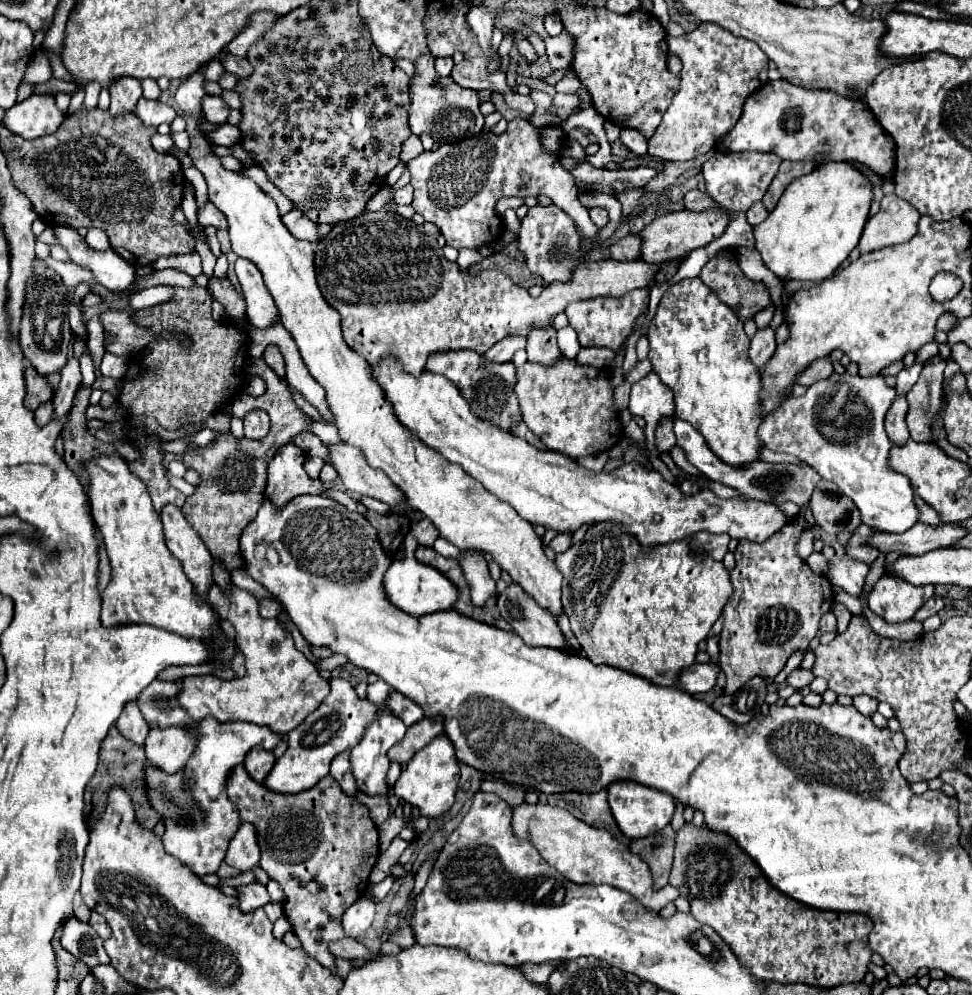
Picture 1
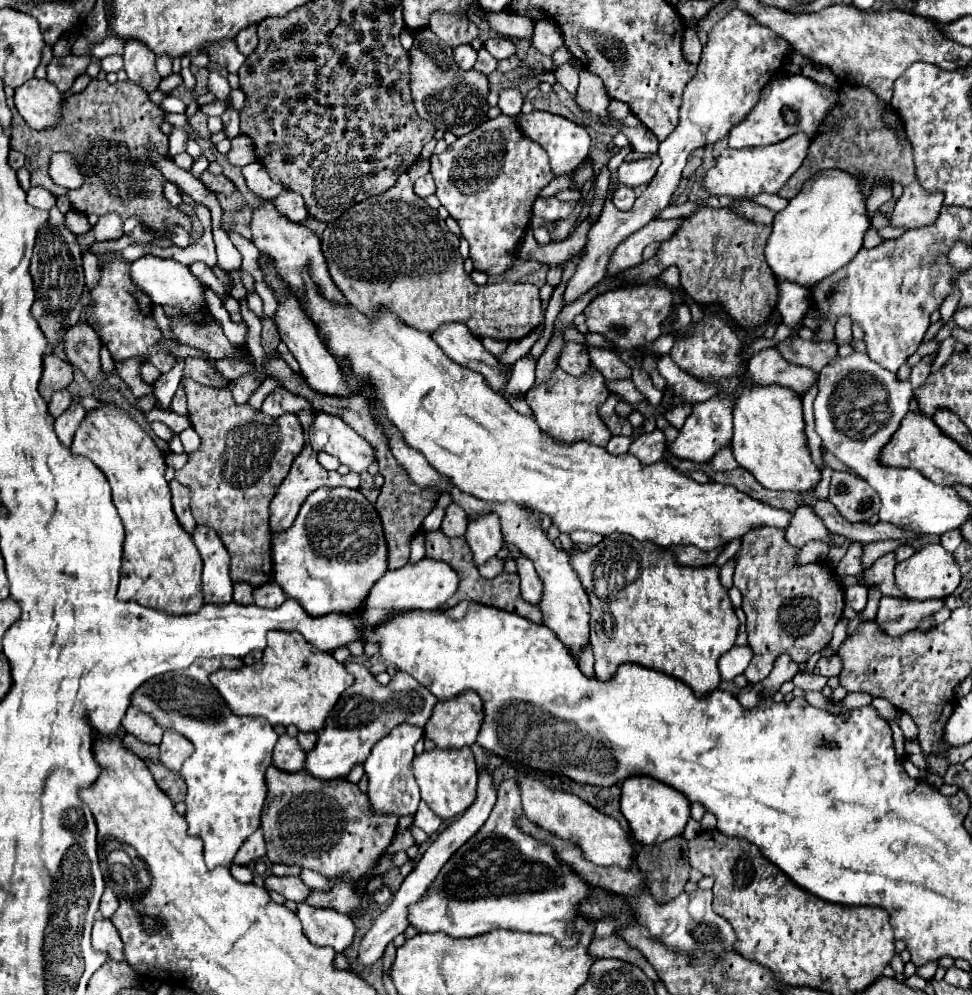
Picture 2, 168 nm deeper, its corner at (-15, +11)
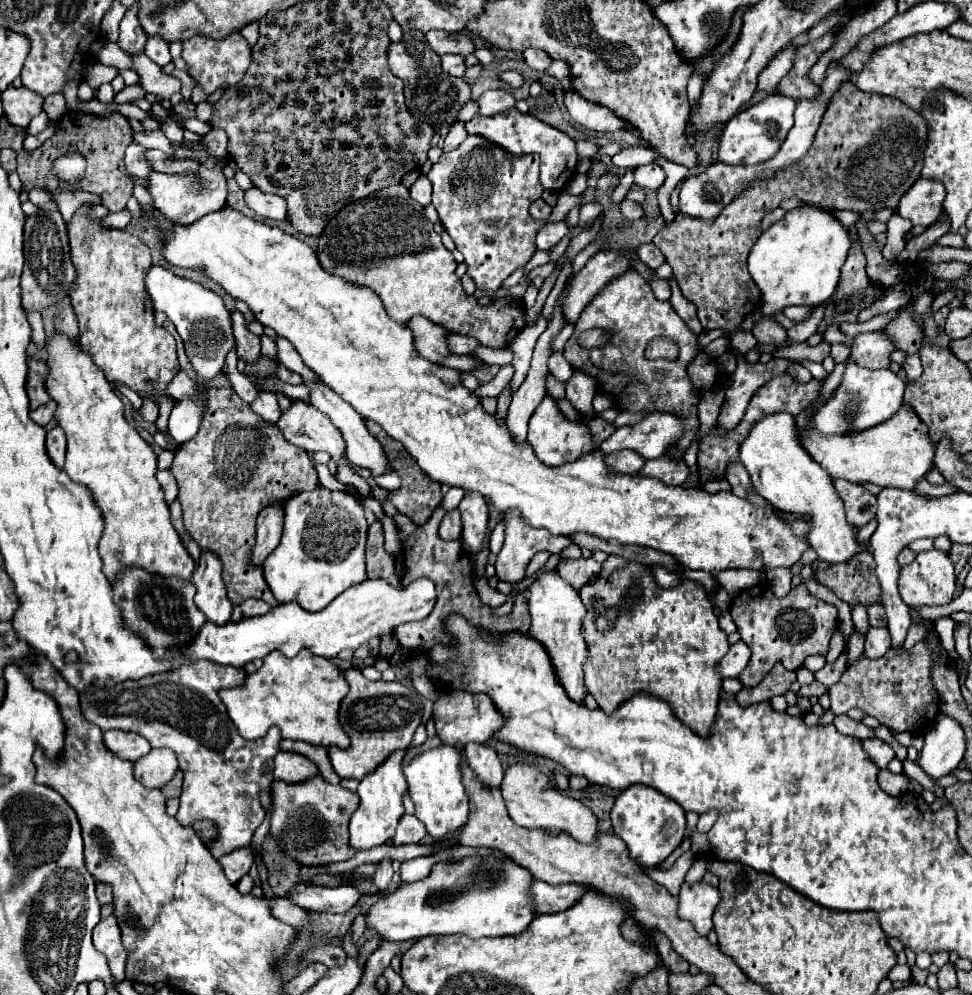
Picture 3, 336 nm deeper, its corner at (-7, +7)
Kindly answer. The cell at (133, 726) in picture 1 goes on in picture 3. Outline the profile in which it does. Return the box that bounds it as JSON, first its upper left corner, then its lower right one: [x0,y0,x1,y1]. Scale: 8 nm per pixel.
[104,730,152,762]

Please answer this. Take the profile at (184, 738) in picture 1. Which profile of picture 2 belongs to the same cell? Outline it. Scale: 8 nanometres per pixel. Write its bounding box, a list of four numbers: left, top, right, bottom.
[160,730,192,772]

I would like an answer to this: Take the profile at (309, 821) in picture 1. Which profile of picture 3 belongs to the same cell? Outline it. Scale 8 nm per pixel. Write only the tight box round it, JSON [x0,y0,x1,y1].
[268,776,360,866]

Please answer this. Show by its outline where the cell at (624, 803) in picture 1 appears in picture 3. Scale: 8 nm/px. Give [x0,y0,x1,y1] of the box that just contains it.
[610,784,686,868]

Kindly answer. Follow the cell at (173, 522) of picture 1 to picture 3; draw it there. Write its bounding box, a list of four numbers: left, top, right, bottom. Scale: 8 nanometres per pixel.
[192,550,232,624]

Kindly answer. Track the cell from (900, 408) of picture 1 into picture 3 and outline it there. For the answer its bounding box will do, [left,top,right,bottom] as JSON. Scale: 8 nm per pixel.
[902,354,922,382]

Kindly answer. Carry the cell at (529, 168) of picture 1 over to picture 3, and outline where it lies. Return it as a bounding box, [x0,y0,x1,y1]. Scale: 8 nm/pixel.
[428,134,581,290]

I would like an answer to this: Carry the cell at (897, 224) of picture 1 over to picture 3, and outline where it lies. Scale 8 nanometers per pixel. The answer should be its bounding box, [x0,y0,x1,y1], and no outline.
[898,178,944,226]

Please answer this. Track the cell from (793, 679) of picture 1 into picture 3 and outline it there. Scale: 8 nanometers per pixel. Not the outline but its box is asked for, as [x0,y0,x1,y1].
[814,650,848,688]

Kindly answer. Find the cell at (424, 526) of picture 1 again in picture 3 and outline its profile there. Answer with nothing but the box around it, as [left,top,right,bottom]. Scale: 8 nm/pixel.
[440,510,462,540]

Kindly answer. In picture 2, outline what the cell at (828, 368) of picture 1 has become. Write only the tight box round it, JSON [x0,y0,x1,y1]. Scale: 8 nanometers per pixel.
[778,338,836,372]

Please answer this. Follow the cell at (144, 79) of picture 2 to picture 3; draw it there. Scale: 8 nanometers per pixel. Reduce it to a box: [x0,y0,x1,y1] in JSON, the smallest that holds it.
[118,4,148,56]

